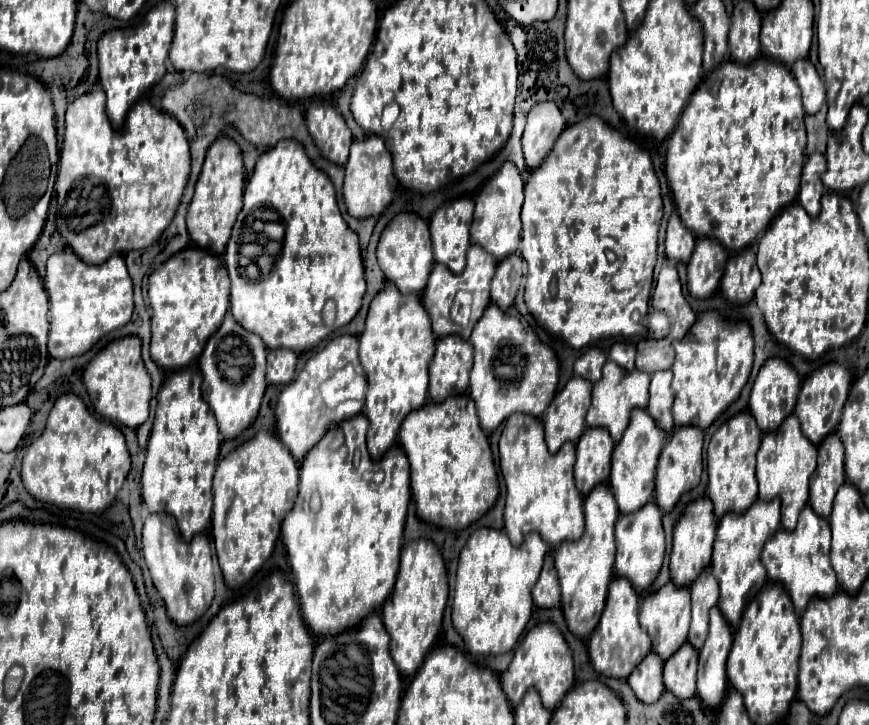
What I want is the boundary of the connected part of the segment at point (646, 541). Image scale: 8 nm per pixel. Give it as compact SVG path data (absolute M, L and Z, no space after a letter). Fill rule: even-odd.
M648 502L642 506L638 512L632 514L632 524L630 516L622 514L616 522L616 562L614 570L618 576L630 580L630 584L642 592L652 586L656 580L662 560L664 560L664 528L662 528L662 512L654 502Z

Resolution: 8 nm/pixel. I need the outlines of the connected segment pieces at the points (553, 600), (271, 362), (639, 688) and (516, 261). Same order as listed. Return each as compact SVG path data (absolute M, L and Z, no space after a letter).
M552 556L544 562L544 572L540 574L540 580L532 586L532 600L538 608L558 608L560 606L560 586L556 568L552 564Z
M278 348L268 352L268 372L266 378L270 384L288 384L296 372L296 354L288 348Z
M650 652L626 680L642 704L654 704L664 694L662 660Z
M518 254L508 256L496 266L496 274L492 280L492 292L490 299L500 310L506 310L514 304L518 286L522 276L522 258Z

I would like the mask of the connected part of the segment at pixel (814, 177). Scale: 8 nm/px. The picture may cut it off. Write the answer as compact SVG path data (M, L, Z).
M814 152L802 170L802 186L800 186L798 202L812 218L820 214L820 198L824 194L824 184L820 180L820 174L824 172L824 168L826 168L826 156Z

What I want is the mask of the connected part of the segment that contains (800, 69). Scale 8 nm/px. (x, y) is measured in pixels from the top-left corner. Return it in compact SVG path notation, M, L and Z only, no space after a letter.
M798 60L792 66L792 76L796 78L800 90L802 90L802 104L806 114L816 114L826 98L826 90L824 84L816 72L816 68L812 66L810 60Z

